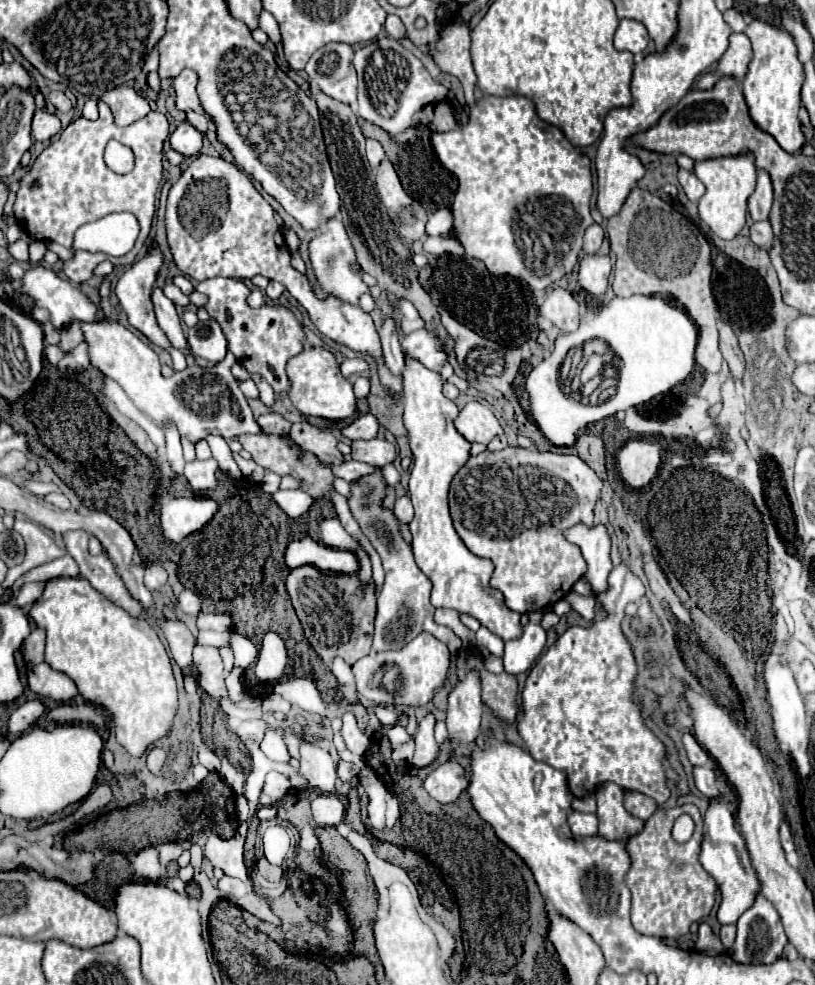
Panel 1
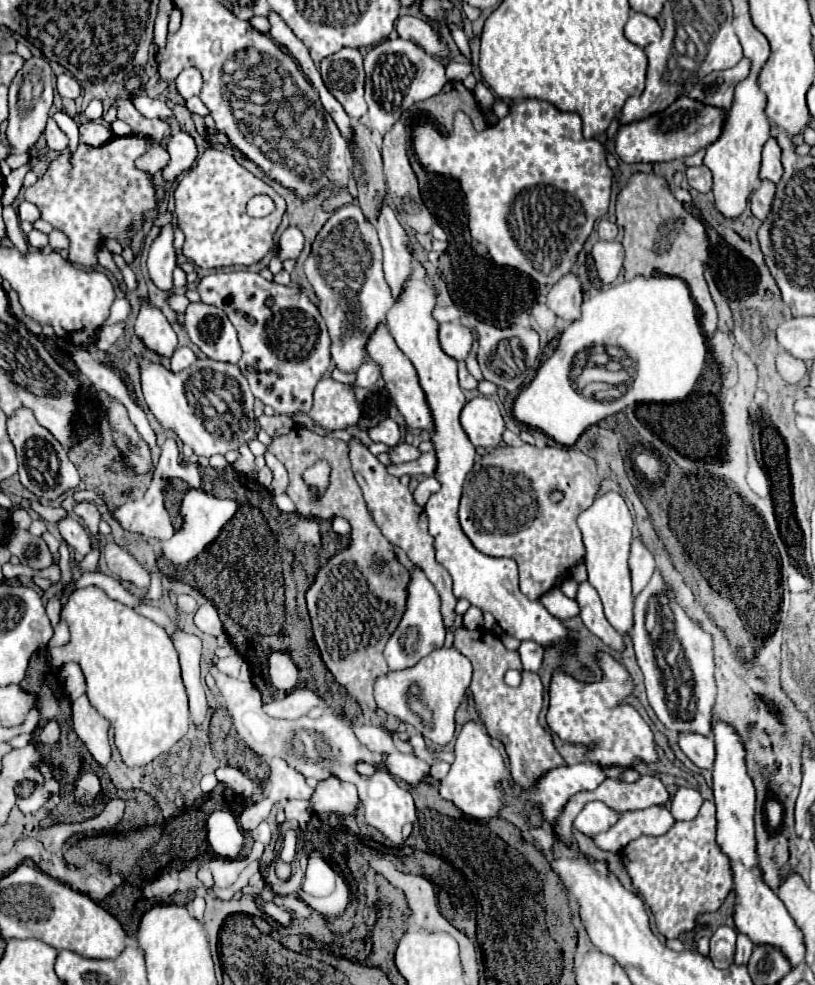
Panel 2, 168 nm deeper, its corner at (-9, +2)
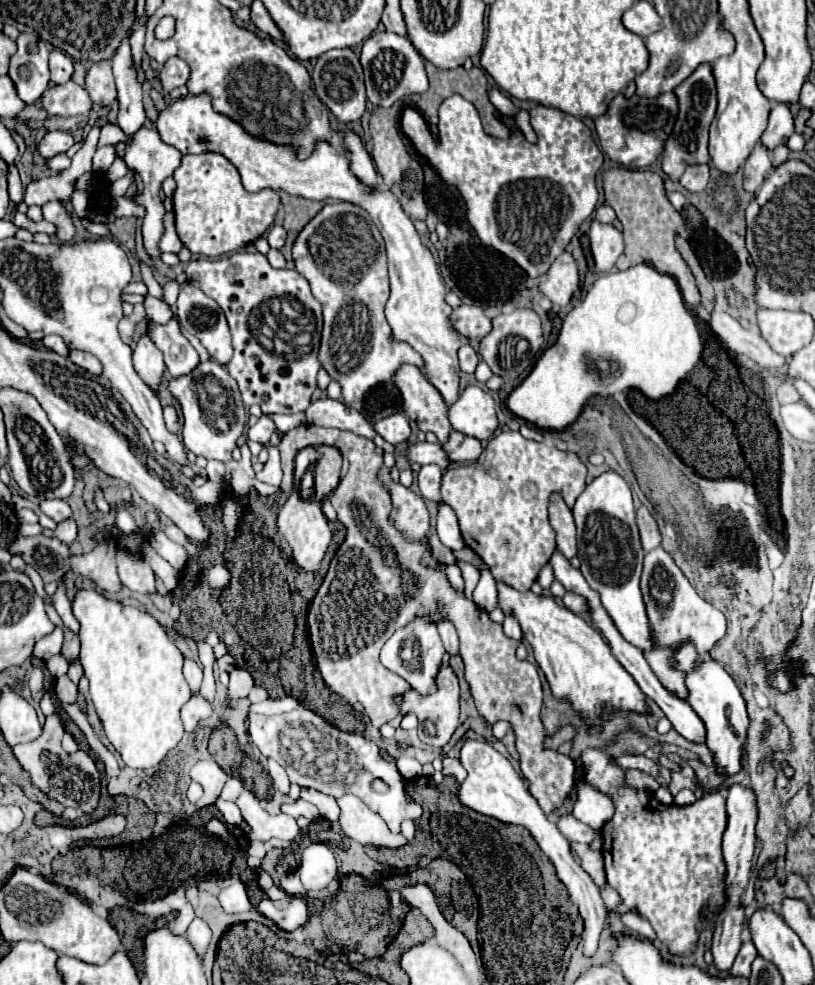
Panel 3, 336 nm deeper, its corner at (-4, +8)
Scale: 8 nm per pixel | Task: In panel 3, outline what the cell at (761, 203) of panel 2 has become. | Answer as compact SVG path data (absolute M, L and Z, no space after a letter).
M757 143L753 153L749 155L749 159L743 165L743 173L745 173L743 175L745 177L743 187L745 187L745 191L747 193L757 193L757 189L765 181L765 173L769 173L771 169L773 169L773 165L771 165L769 151L761 143Z

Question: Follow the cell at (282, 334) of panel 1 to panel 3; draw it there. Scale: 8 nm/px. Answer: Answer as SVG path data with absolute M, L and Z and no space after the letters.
M233 253L221 259L195 259L189 261L185 269L187 281L193 287L199 287L205 295L213 297L223 309L231 335L235 355L229 361L227 369L237 381L241 397L247 407L259 405L263 413L285 413L295 415L309 407L313 391L317 387L319 363L319 341L321 341L321 303L311 295L309 283L293 269L273 269L265 255L261 253Z

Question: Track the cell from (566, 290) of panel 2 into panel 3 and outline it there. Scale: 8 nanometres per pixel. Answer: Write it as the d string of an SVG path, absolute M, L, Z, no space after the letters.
M563 253L555 259L551 269L545 273L543 281L539 283L541 293L555 305L569 305L573 293L580 289L577 265L571 253Z

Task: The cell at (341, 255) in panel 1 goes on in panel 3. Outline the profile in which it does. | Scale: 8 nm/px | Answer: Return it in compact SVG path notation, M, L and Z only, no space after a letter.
M331 203L299 233L293 245L295 269L309 281L313 297L323 305L323 337L319 361L341 383L343 401L353 403L377 383L391 381L401 363L421 365L421 357L405 343L391 339L383 307L389 297L387 255L379 229L355 203Z

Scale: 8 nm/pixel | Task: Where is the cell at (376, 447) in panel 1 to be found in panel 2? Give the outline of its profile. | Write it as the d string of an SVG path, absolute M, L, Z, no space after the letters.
M398 443L392 451L390 451L390 457L392 457L392 463L408 463L408 461L414 461L418 459L422 453L418 451L418 447L414 445L408 445L408 443Z

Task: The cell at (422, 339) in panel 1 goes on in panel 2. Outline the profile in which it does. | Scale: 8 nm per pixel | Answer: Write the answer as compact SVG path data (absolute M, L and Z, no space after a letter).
M440 323L440 345L456 361L466 359L474 343L474 331L462 323Z

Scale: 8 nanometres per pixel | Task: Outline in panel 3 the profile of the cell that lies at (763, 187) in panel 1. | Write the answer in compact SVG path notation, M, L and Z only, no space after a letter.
M775 103L769 115L769 125L765 129L765 133L761 135L761 143L773 151L777 145L787 143L787 139L793 135L795 127L793 127L793 115L789 111L789 105L783 103Z

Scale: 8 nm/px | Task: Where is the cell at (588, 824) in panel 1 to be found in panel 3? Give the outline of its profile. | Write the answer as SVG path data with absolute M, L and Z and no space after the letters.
M577 783L577 801L573 809L573 817L581 823L601 829L615 813L615 803L603 795L601 791L593 789L591 785Z

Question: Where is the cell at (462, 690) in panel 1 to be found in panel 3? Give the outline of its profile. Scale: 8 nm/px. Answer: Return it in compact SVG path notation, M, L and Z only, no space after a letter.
M465 739L461 753L459 753L459 761L463 765L463 769L467 771L465 781L459 783L457 789L457 799L483 815L495 817L503 823L515 823L515 825L523 825L539 843L541 851L551 859L551 863L557 869L557 877L563 881L563 885L569 891L571 901L577 905L579 915L585 921L585 955L593 955L597 949L597 941L599 941L599 933L603 929L605 923L605 903L599 895L599 887L591 881L591 877L581 869L581 865L575 863L575 857L571 853L569 841L563 837L563 833L557 829L557 825L553 821L549 821L537 801L529 795L529 791L525 789L523 779L519 777L519 773L513 769L513 765L509 763L509 759L505 759L497 749L493 749L493 745L489 741L477 741L477 739Z

